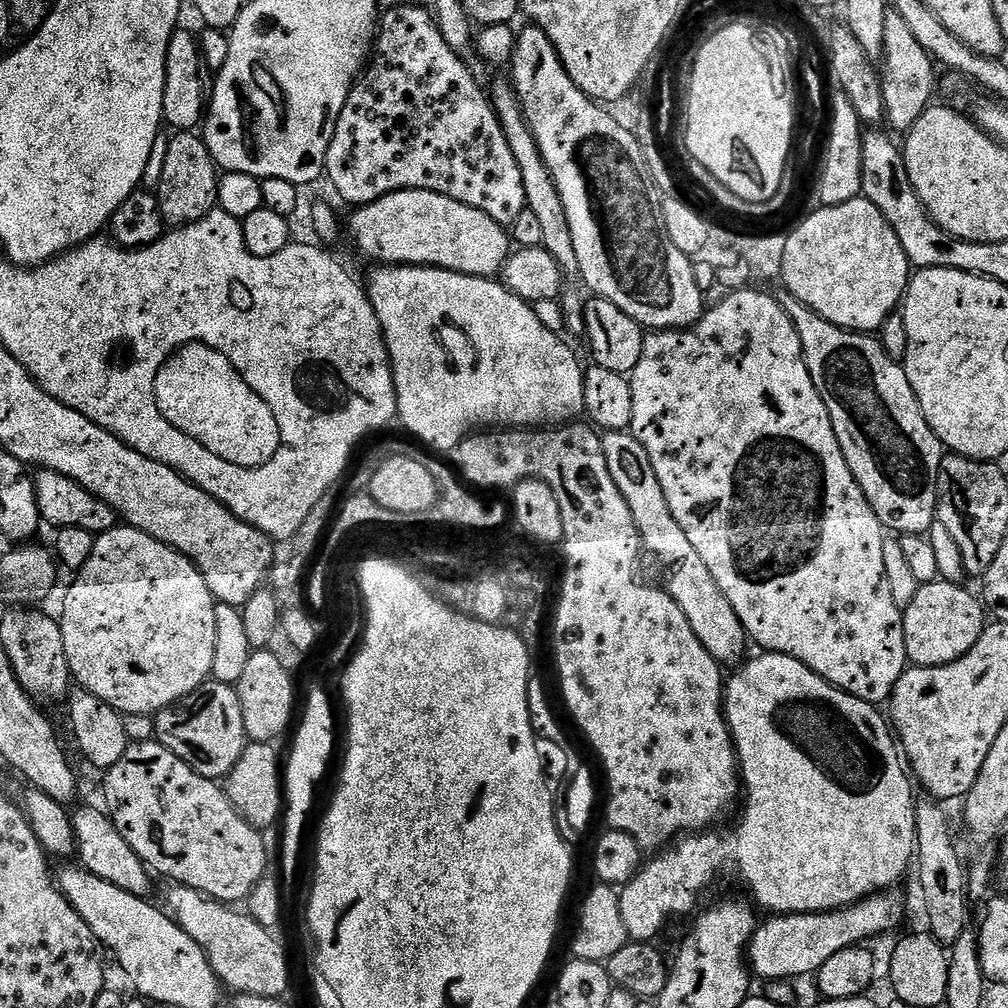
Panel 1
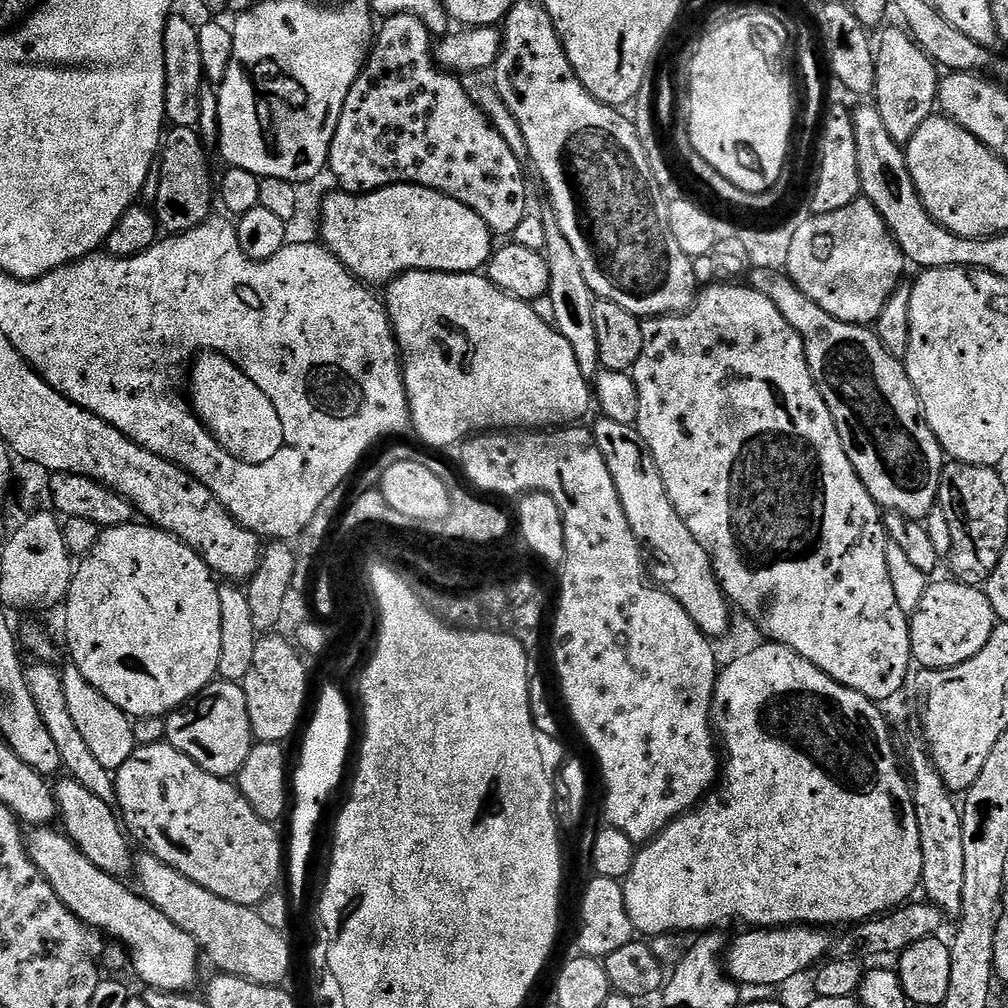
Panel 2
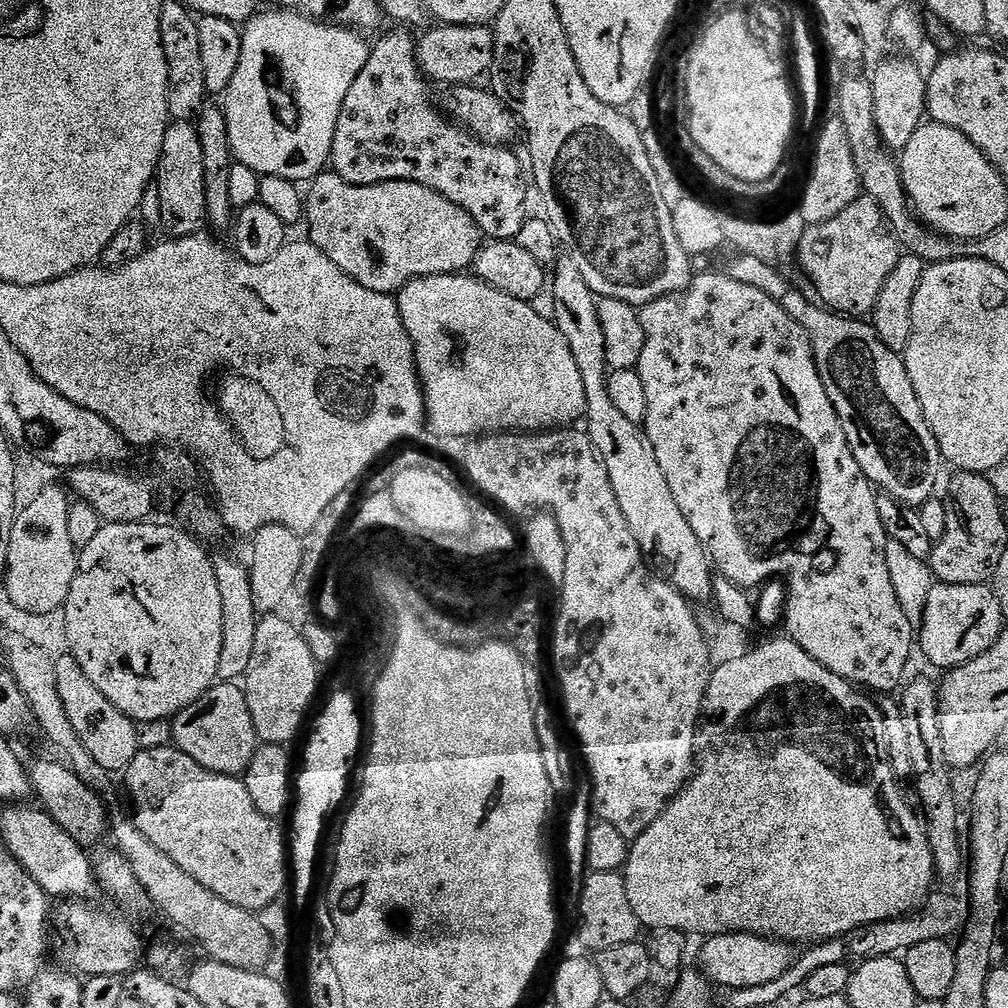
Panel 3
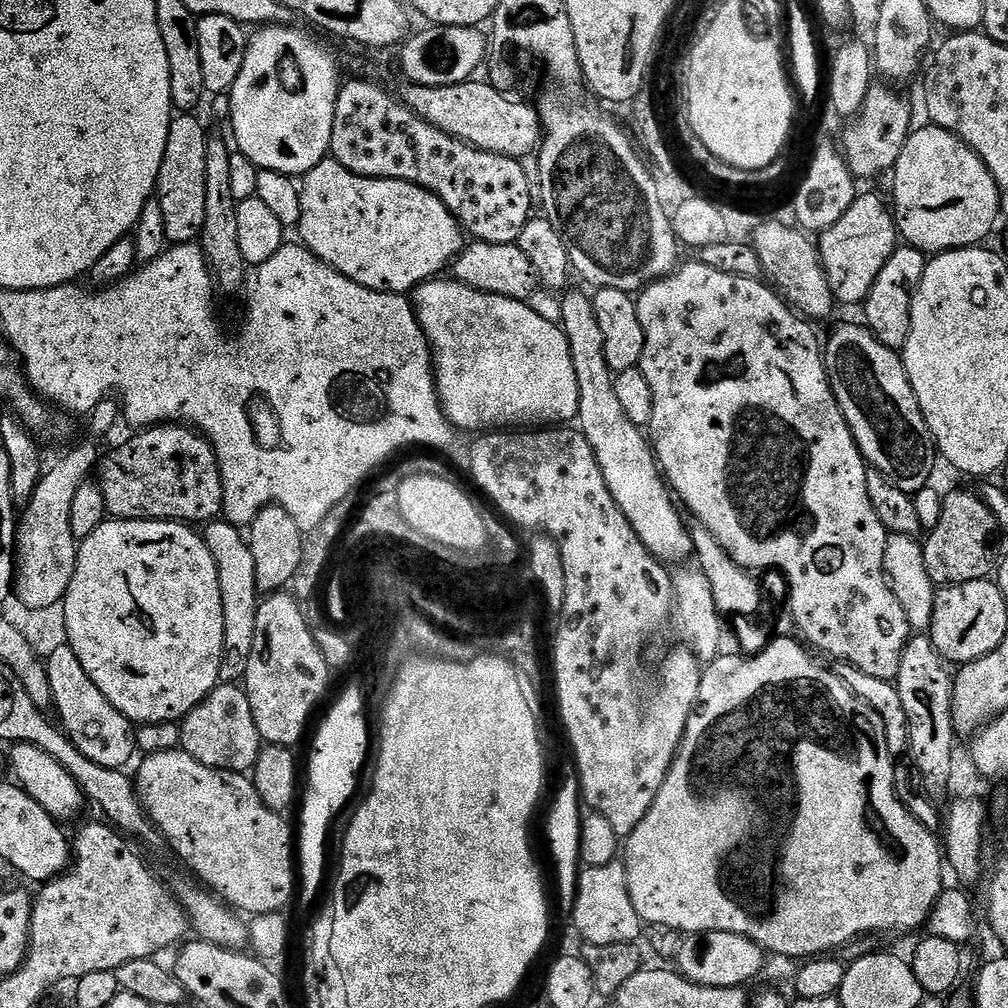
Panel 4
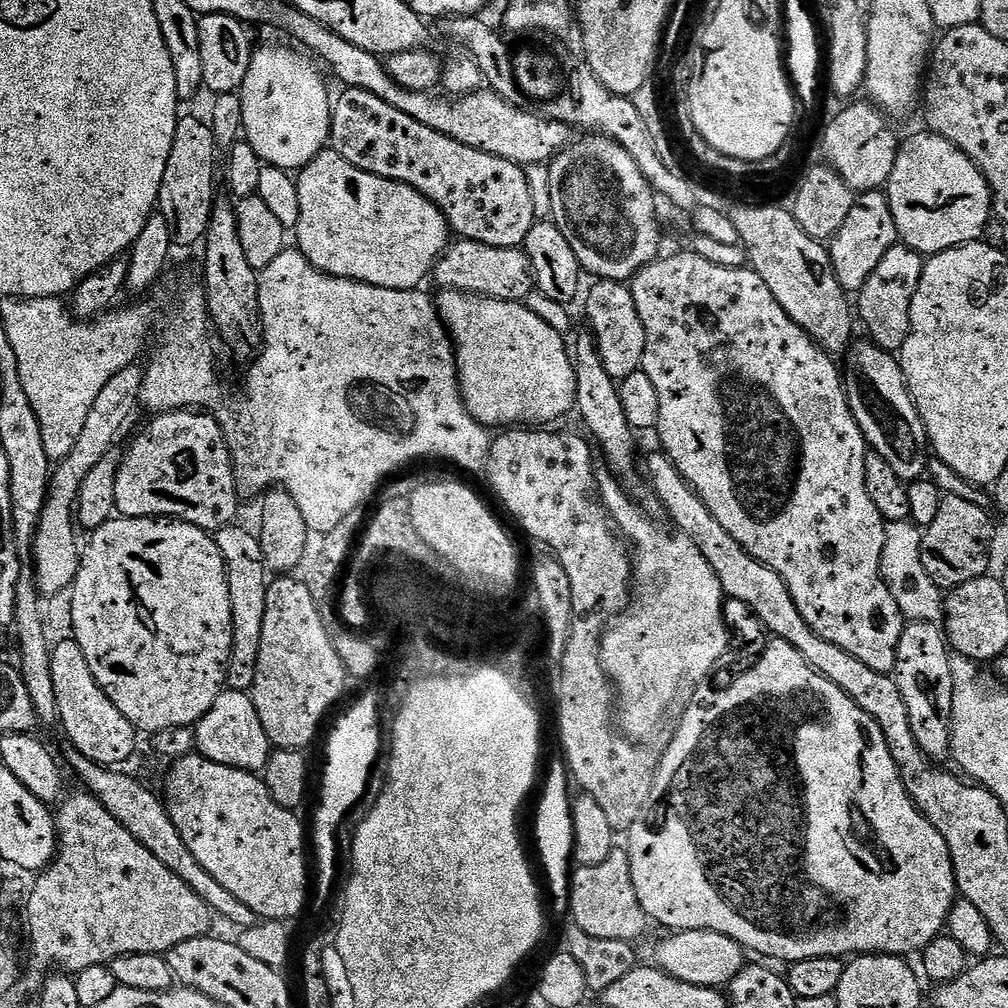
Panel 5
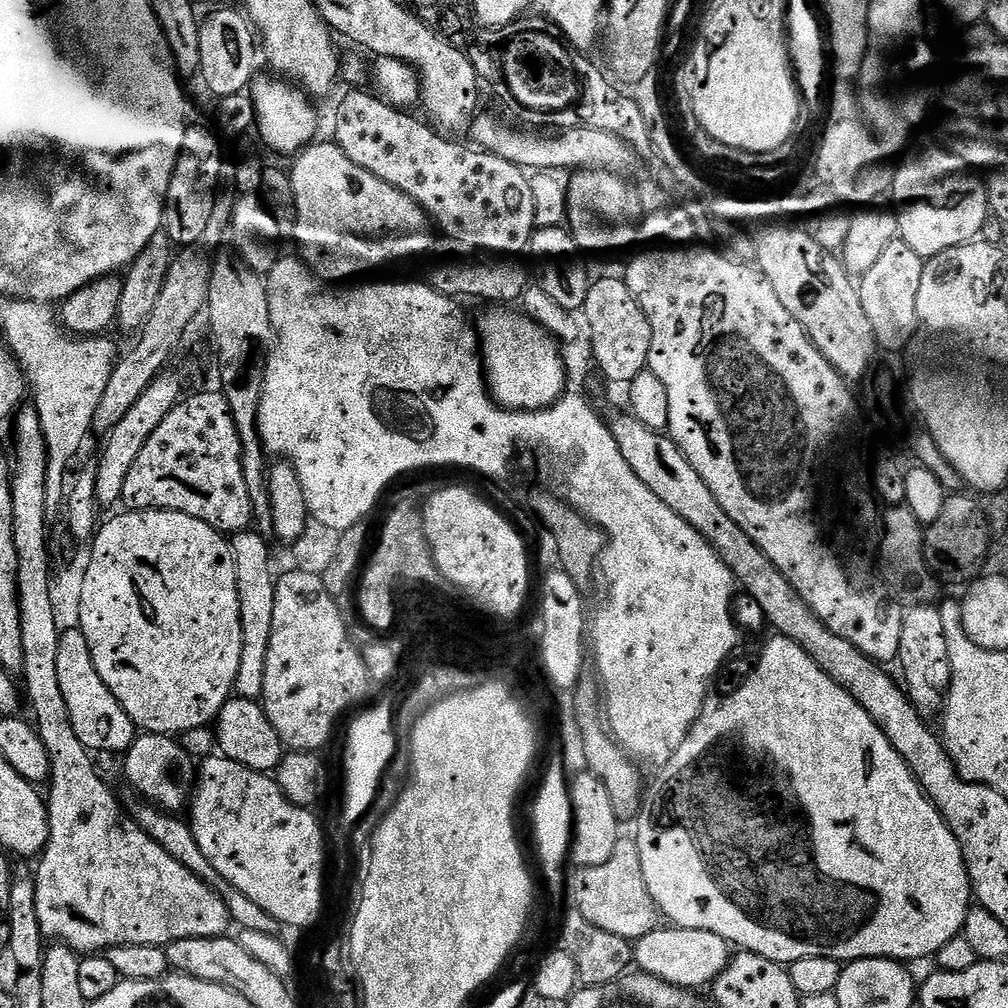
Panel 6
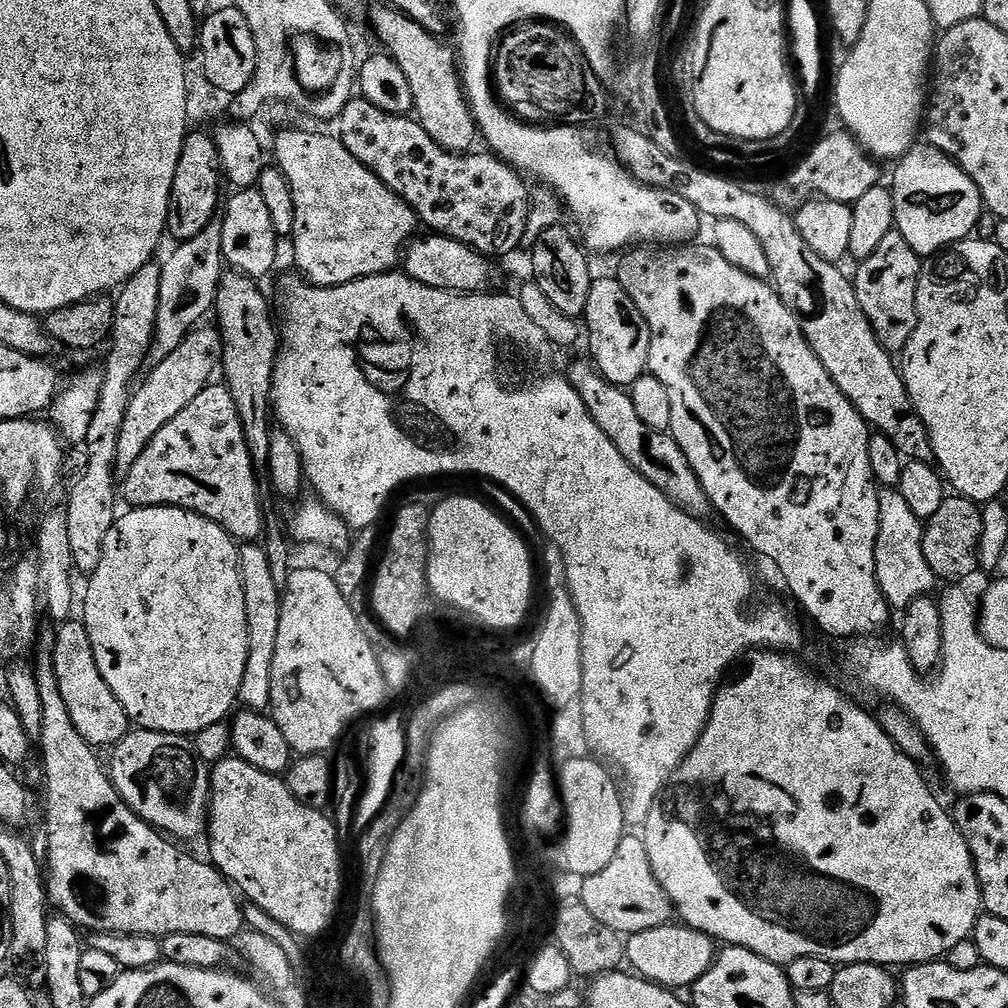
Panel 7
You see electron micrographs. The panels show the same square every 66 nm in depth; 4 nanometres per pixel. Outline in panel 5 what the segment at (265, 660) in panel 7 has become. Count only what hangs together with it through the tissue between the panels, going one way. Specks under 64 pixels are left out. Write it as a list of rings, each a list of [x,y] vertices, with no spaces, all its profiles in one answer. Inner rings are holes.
[[[236,522],[218,530],[214,534],[214,539],[226,566],[234,622],[227,687],[247,693],[258,670],[258,650],[262,646],[262,622],[266,618],[266,594],[270,583],[270,569],[264,562],[259,536],[242,530]]]

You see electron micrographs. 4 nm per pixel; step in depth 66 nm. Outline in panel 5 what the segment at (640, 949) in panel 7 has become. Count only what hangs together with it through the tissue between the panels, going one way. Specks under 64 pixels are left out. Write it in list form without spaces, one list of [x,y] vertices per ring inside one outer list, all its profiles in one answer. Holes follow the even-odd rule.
[[[690,930],[689,932],[673,931],[656,948],[655,967],[668,972],[674,978],[682,982],[690,982],[694,986],[706,986],[707,988],[723,989],[732,983],[732,979],[746,967],[745,949],[734,938],[726,938],[726,934],[718,934],[710,930]]]

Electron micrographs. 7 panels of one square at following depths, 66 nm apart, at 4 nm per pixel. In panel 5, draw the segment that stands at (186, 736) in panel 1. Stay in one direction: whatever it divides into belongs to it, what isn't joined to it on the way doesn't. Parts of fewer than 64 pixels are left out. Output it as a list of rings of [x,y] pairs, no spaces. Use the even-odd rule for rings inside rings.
[[[225,689],[215,700],[214,706],[194,727],[197,751],[205,759],[257,774],[268,764],[272,743],[258,718],[257,707],[249,693]]]

